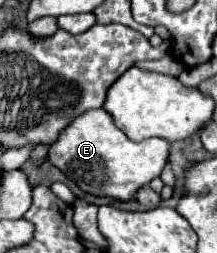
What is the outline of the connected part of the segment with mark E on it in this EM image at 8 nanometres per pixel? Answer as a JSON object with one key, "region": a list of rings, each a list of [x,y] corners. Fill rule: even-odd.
{"region":[[[105,109],[85,111],[65,131],[59,133],[57,141],[49,147],[49,161],[73,179],[85,193],[97,197],[113,197],[119,201],[133,199],[135,191],[147,185],[151,179],[161,175],[163,165],[169,157],[169,141],[145,139],[141,143],[125,137],[109,117]]]}

